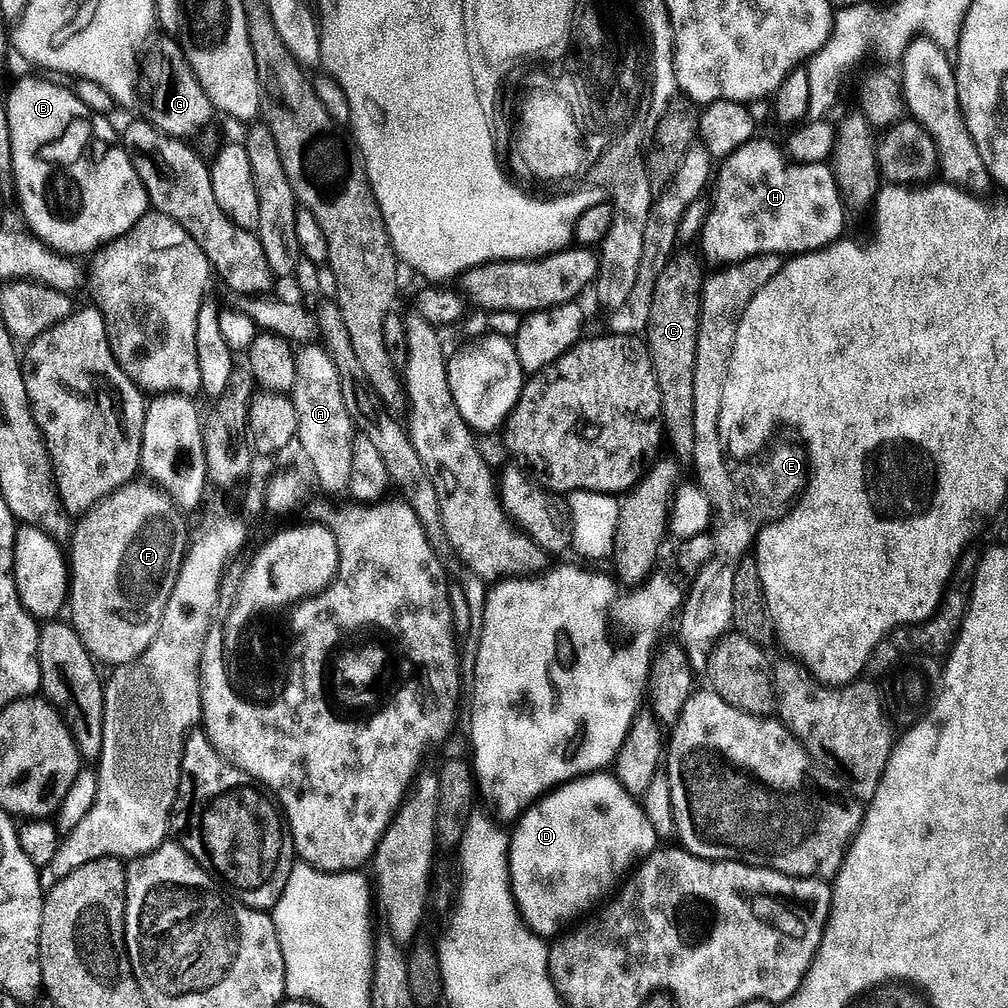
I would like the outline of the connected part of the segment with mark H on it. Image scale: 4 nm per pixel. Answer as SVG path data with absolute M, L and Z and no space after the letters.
M752 139L725 157L715 173L711 196L712 209L709 210L708 217L704 220L704 229L700 232L700 248L710 263L722 264L718 266L741 264L755 256L791 258L806 252L819 252L845 235L844 197L836 185L833 169L827 163L795 163L785 155L781 145L779 148L768 140Z

